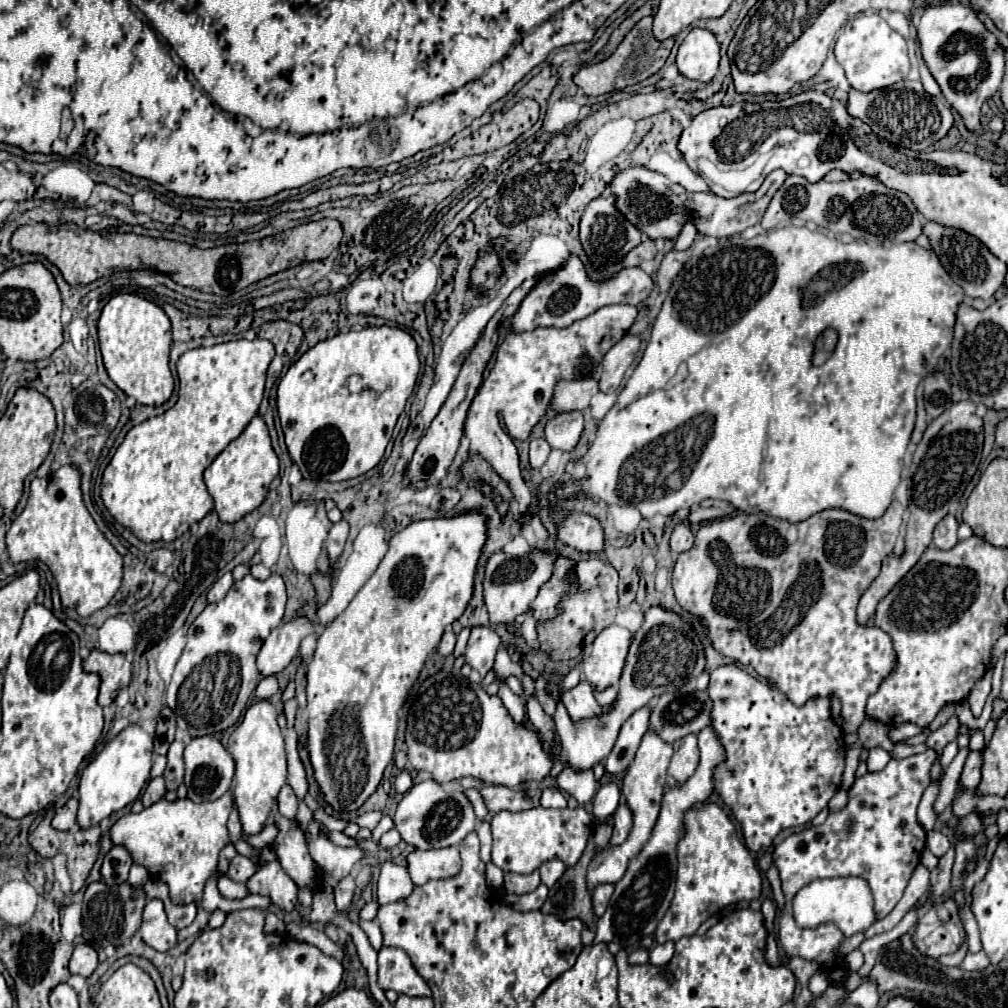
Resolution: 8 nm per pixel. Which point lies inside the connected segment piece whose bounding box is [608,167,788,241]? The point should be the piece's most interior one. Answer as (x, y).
(651, 202)

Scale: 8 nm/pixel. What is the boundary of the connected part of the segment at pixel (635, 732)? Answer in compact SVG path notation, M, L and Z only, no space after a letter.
M642 707L636 713L632 713L626 719L626 723L622 725L620 735L616 739L616 745L606 759L606 771L610 775L618 775L618 773L626 771L626 767L632 763L636 749L638 749L644 733L646 733L648 717L650 717L650 709Z

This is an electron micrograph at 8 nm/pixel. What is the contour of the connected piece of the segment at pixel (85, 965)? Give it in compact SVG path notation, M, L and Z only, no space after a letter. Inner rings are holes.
M76 945L70 959L70 973L90 977L98 967L98 953L90 945Z

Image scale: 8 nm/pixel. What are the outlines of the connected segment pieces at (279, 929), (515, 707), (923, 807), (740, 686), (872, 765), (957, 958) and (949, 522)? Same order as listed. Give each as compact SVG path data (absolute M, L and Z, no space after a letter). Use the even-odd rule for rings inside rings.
M266 913L266 923L264 923L266 933L284 933L284 929L286 925L274 913Z
M500 683L498 697L502 699L502 703L504 703L504 707L508 709L510 717L512 717L516 723L522 723L522 719L524 719L524 703L522 703L522 699L520 699L516 693L512 693L506 683Z
M938 779L932 781L932 783L926 787L926 791L924 791L922 799L920 799L920 805L918 805L918 823L920 823L926 831L932 831L932 829L934 829L934 823L936 823L936 819L938 819L938 817L934 815L934 809L932 809L934 797L938 795L938 785L940 785Z
M734 663L720 665L710 673L708 695L712 699L712 729L720 737L726 753L726 759L714 767L714 791L740 823L746 847L764 853L782 829L800 827L812 821L840 787L846 747L844 733L830 715L832 697L812 697L802 707L796 707L782 691L758 681Z
M872 747L870 755L868 755L868 771L880 771L886 767L886 763L890 761L890 753L886 753L882 747Z
M966 941L958 947L958 951L956 951L956 953L942 955L942 957L938 957L938 961L940 961L942 965L960 965L960 963L962 963L962 959L964 959L964 955L966 955Z
M946 515L934 529L934 545L938 549L952 549L956 543L958 543L958 537L956 537L956 529L958 529L958 523L952 515Z

